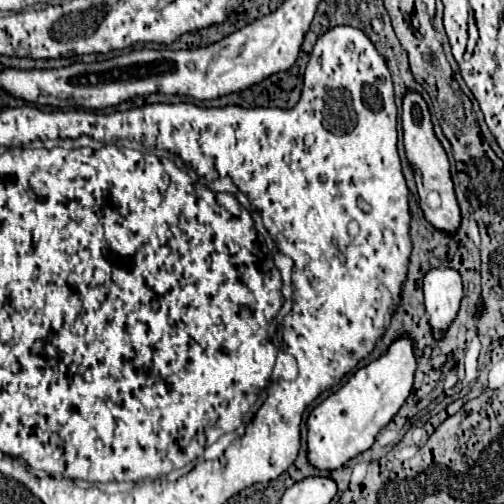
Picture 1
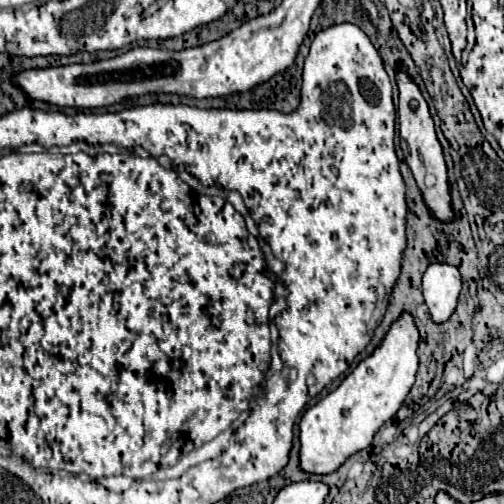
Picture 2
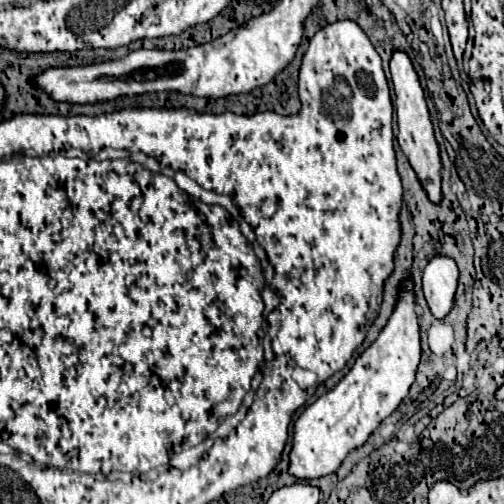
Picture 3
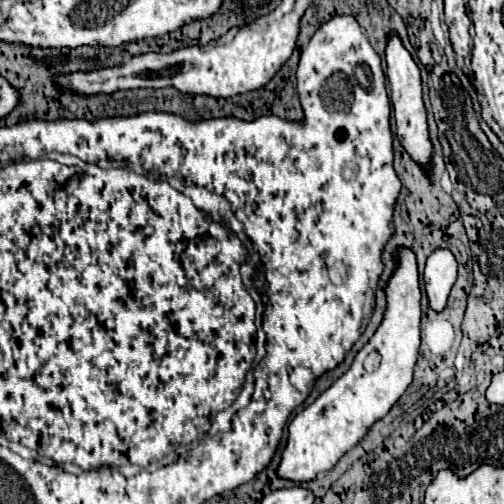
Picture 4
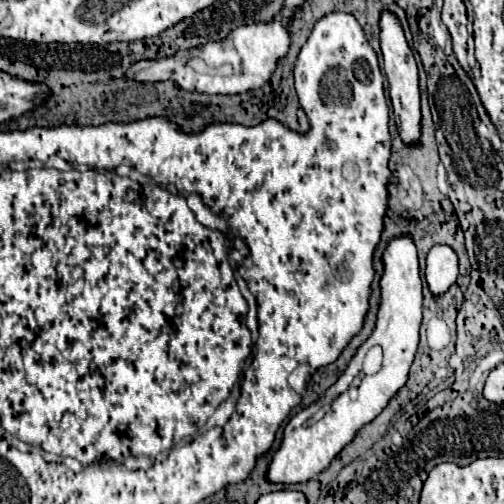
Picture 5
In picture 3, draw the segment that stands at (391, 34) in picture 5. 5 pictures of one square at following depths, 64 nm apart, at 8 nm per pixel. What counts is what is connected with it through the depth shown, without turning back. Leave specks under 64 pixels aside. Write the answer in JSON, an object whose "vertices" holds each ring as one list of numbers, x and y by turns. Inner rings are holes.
{"vertices":[[402,50,392,52,390,72,392,72,394,92,396,92,394,104,396,104,396,118,398,118,398,144,400,144,402,152,406,154,406,158,410,160,412,168,416,170,424,190,428,192,428,198,432,202,440,202,440,198,442,198,442,194,440,194,440,168,442,166,440,166,438,144,434,140,434,130,432,130,428,108,426,108,424,92,420,86,420,78,418,78,408,54]]}

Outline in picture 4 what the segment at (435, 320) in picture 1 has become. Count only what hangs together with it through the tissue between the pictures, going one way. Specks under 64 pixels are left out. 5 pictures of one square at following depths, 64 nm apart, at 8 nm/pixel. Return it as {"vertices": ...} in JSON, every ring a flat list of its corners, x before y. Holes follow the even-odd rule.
{"vertices":[[438,248,428,256,426,270,424,270,424,282,426,282,430,306,434,310,442,310,446,306,450,288,456,282,456,272,458,272,458,262,450,250]]}

